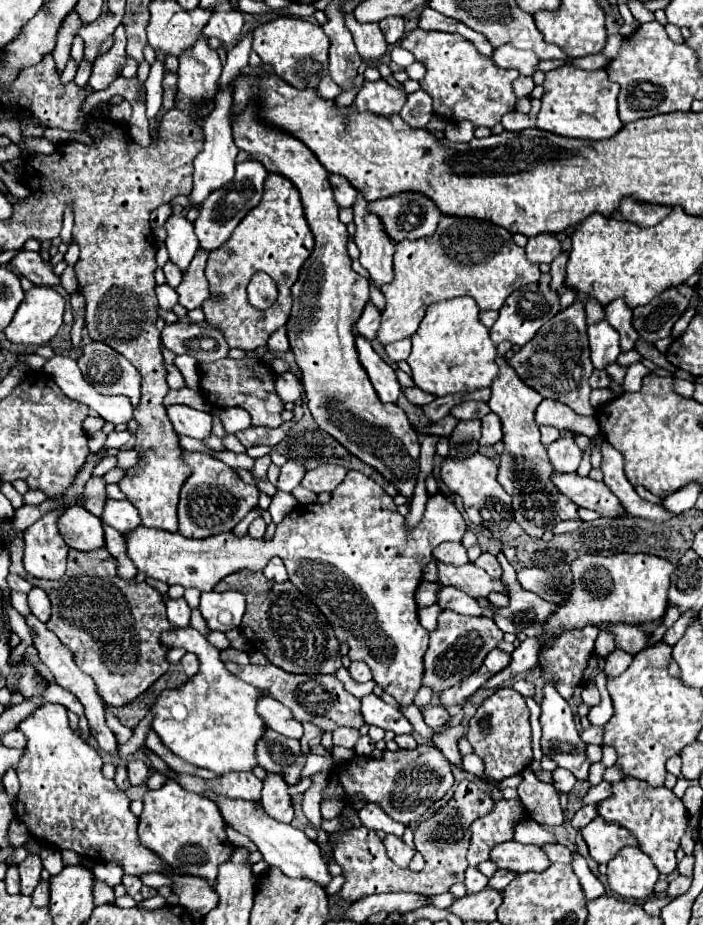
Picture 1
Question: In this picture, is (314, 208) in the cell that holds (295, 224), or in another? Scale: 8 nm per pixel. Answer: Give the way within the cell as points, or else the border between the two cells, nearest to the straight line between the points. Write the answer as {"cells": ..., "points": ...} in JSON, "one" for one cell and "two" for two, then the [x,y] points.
{"cells":"two","points":[[288,179],[299,191],[305,220],[307,220],[307,224],[309,224],[315,239],[313,251],[304,263]]}

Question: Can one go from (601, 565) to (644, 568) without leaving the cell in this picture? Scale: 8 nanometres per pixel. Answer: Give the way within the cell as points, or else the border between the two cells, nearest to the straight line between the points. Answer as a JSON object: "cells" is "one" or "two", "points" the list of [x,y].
{"cells":"one","points":[[625,574]]}

